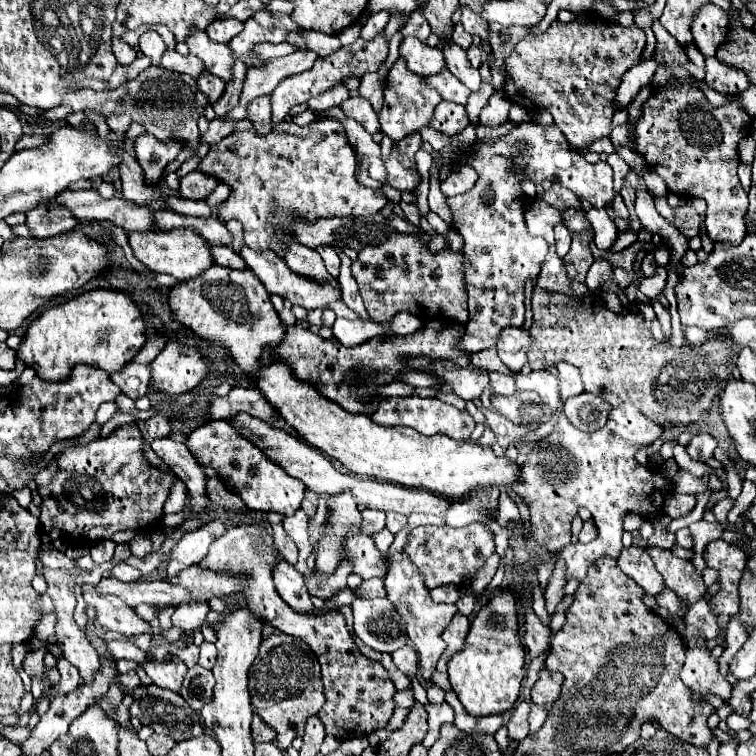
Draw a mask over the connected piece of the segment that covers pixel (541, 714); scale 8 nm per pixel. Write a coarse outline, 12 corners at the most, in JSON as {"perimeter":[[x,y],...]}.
{"perimeter":[[531,704],[529,736],[533,736],[545,722],[547,710]]}

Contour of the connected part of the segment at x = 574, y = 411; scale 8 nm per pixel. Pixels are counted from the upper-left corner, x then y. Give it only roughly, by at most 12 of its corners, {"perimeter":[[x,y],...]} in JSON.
{"perimeter":[[583,392],[565,400],[567,420],[583,432],[607,422],[609,402]]}

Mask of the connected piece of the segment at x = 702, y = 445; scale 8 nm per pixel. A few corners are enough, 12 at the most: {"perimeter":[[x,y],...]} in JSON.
{"perimeter":[[695,434],[687,444],[691,460],[707,462],[717,448],[711,434]]}

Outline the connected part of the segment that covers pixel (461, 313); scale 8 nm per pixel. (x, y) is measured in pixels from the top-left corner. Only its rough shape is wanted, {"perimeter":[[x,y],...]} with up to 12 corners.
{"perimeter":[[395,232],[351,264],[375,322],[469,320],[463,252]]}

